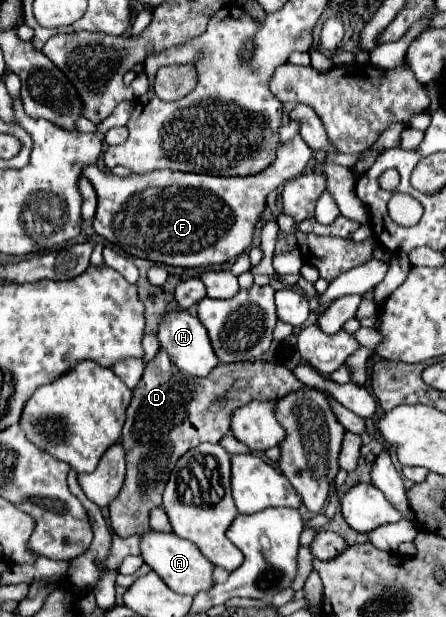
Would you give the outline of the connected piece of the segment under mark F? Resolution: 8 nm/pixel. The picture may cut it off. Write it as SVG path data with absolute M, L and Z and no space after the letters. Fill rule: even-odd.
M296 134L280 146L278 158L272 166L256 176L244 178L222 178L176 170L156 170L118 178L112 172L88 166L84 176L92 182L98 194L94 230L122 252L156 264L178 268L222 266L224 262L244 254L252 244L254 228L262 218L268 194L280 184L300 176L310 160L312 150L300 134Z

